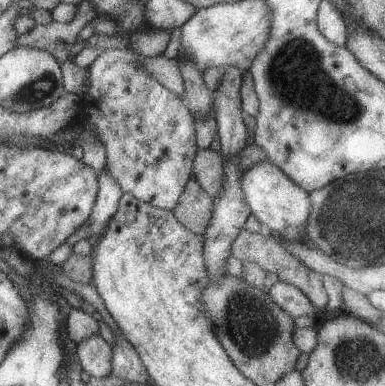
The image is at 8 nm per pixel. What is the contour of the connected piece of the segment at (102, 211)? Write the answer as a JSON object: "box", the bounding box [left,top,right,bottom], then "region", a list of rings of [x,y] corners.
{"box":[88,168,125,251],"region":[[[107,168],[102,170],[102,172],[99,172],[99,181],[100,190],[98,200],[96,201],[93,213],[89,218],[90,236],[88,236],[88,240],[92,245],[91,251],[93,251],[93,246],[95,245],[95,242],[100,238],[100,236],[102,236],[102,234],[104,234],[104,231],[108,228],[108,224],[110,224],[110,221],[112,220],[112,218],[114,218],[114,215],[117,213],[117,210],[119,209],[120,199],[124,196],[125,193],[125,190],[115,181],[113,174]]]}

